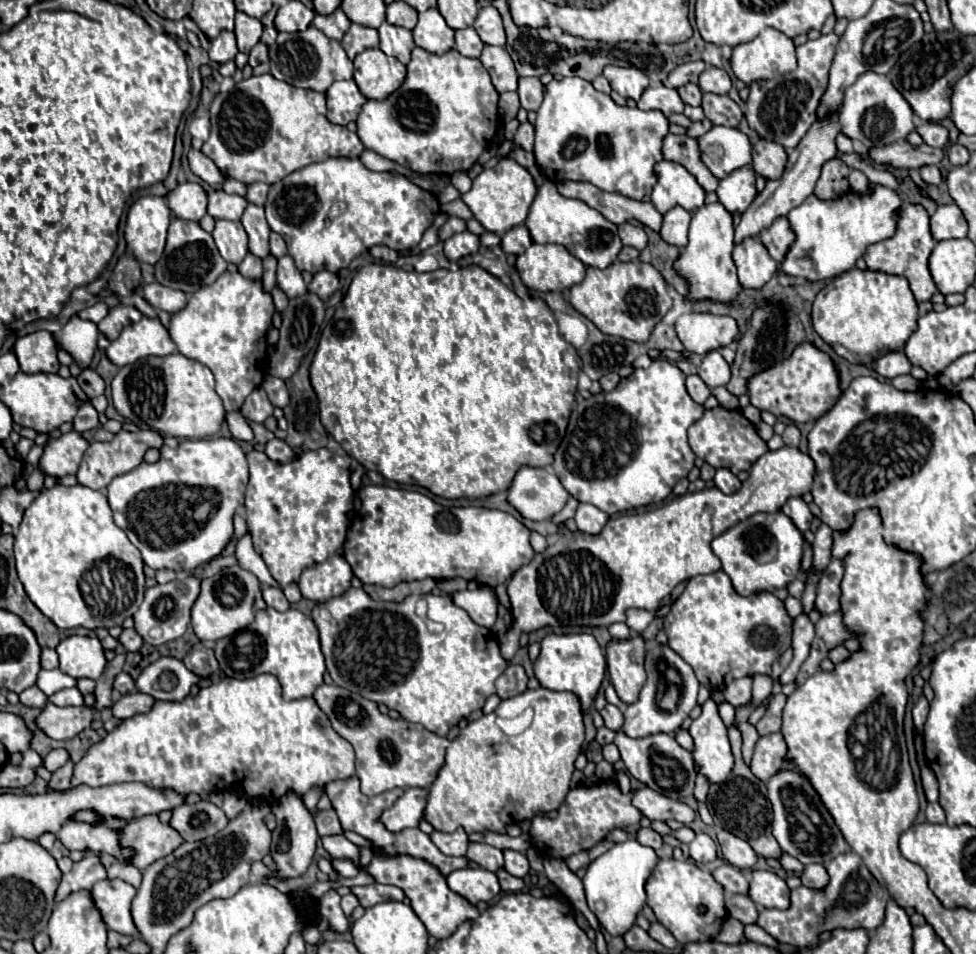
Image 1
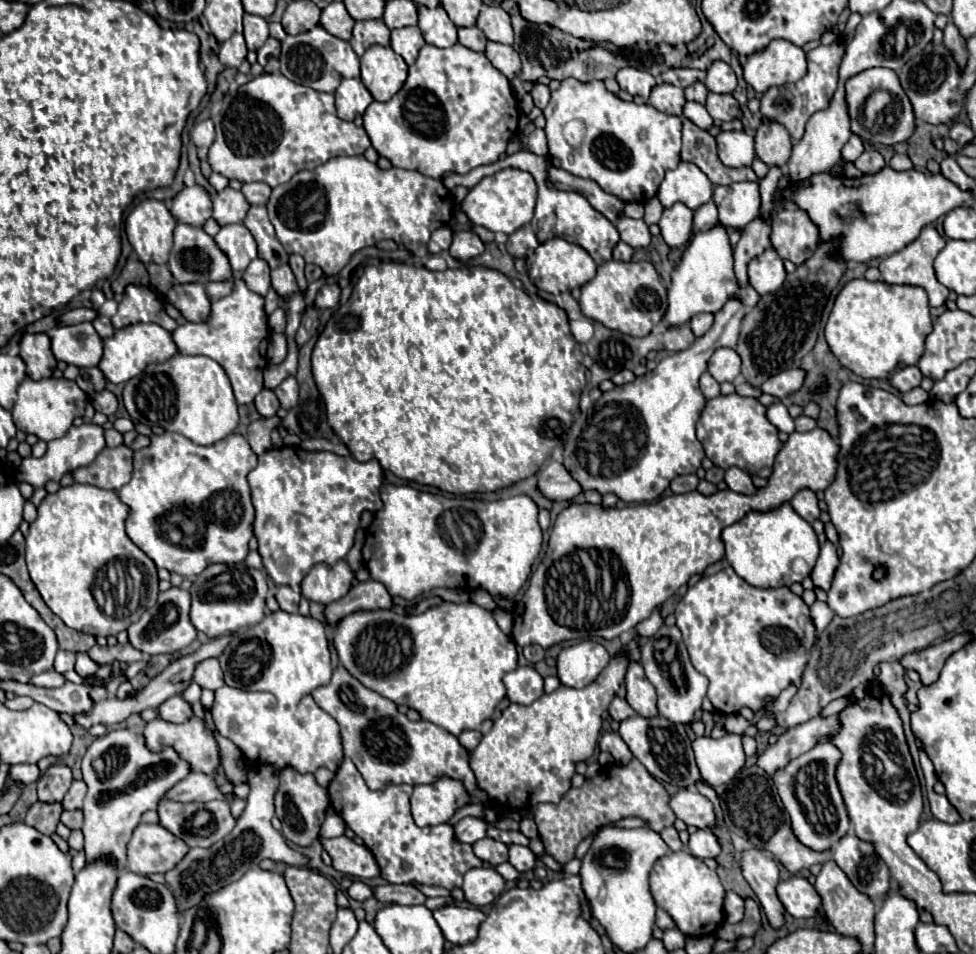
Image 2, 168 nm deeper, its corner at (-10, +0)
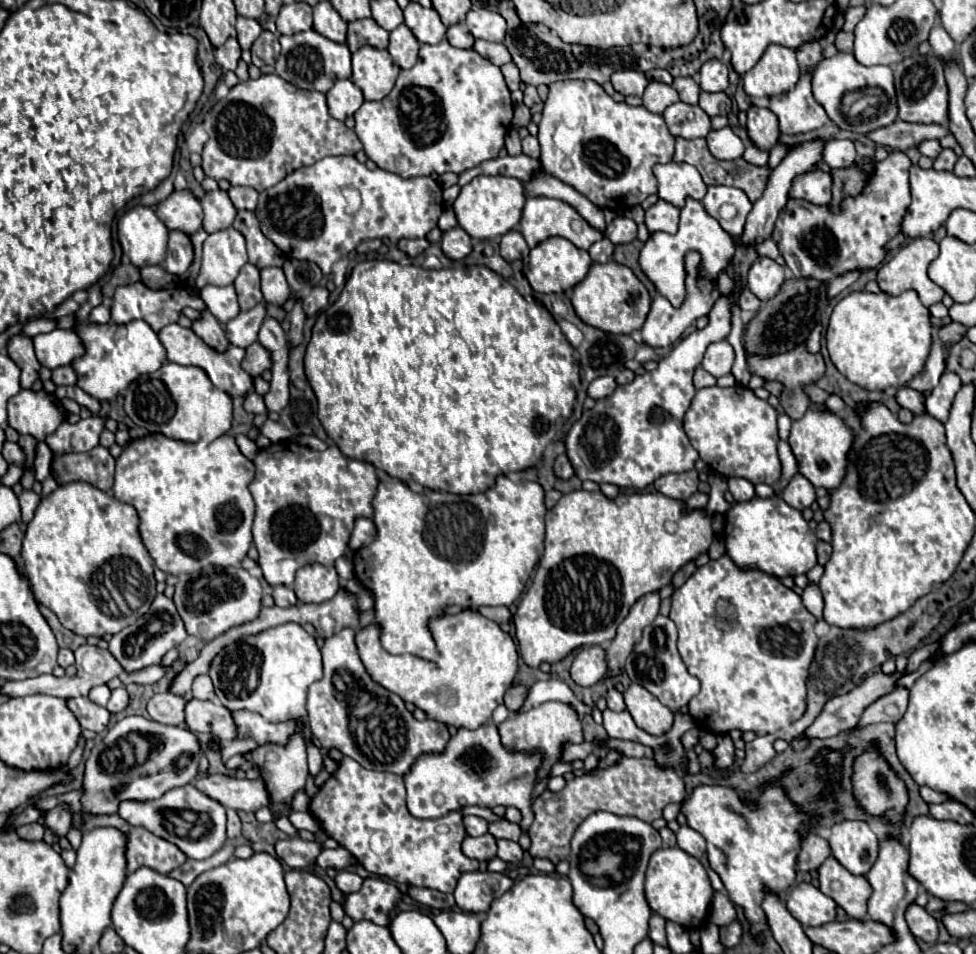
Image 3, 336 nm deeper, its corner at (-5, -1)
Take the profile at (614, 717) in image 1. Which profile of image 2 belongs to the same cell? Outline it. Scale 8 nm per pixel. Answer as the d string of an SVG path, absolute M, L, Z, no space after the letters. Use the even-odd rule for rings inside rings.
M618 696L612 700L608 712L610 712L610 716L612 716L616 722L622 722L622 720L626 720L626 718L630 718L630 716L636 714L636 712L630 708L630 704L628 704L624 698L618 698Z

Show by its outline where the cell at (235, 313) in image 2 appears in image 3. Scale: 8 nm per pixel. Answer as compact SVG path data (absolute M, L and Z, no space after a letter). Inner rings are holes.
M171 323L167 327L163 327L163 331L159 331L159 339L163 343L163 347L167 349L167 359L179 365L197 365L203 367L205 373L209 375L209 379L213 381L215 387L219 387L221 391L229 393L231 397L245 397L251 389L253 389L253 379L251 375L241 367L243 357L245 357L245 349L235 347L235 345L227 345L225 351L217 351L213 347L209 347L201 337L197 337L191 329L181 327L177 323Z

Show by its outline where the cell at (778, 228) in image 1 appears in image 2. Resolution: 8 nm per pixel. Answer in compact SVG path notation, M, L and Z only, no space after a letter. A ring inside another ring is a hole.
M798 206L780 208L772 216L770 242L780 258L800 266L820 244L820 230L808 218L806 210L800 210Z

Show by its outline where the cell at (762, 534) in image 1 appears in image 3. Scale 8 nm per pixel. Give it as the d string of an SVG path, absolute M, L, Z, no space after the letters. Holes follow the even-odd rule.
M753 497L751 501L735 503L725 515L723 539L727 555L743 571L755 569L777 579L783 579L787 575L803 575L817 563L815 533L809 529L809 523L803 519L803 515L791 505L787 505L781 497Z

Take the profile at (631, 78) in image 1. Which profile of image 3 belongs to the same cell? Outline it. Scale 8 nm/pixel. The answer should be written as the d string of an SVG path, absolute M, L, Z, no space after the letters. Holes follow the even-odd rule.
M625 69L625 71L613 73L611 83L613 83L615 91L619 91L621 95L637 95L637 97L641 97L649 81L641 71Z

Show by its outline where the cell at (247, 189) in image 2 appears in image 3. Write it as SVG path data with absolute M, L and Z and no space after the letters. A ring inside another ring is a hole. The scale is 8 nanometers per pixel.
M231 187L231 189L229 189L229 197L231 197L231 201L233 201L233 205L235 205L237 209L255 211L259 193L257 193L253 187Z

